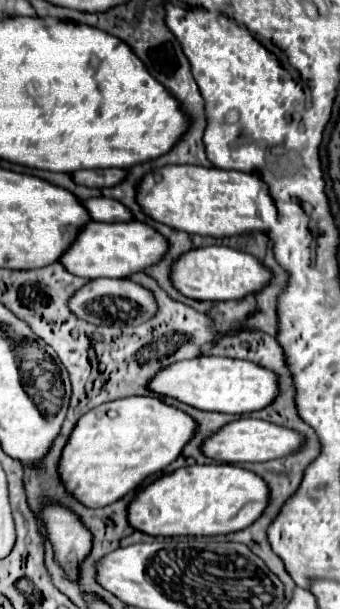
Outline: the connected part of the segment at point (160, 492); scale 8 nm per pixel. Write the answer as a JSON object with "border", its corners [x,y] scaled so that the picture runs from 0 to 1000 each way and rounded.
{"border":[[[571,762],[429,795],[388,821],[376,854],[441,880],[647,880],[747,860],[794,828],[794,801],[759,778],[688,762]]]}

